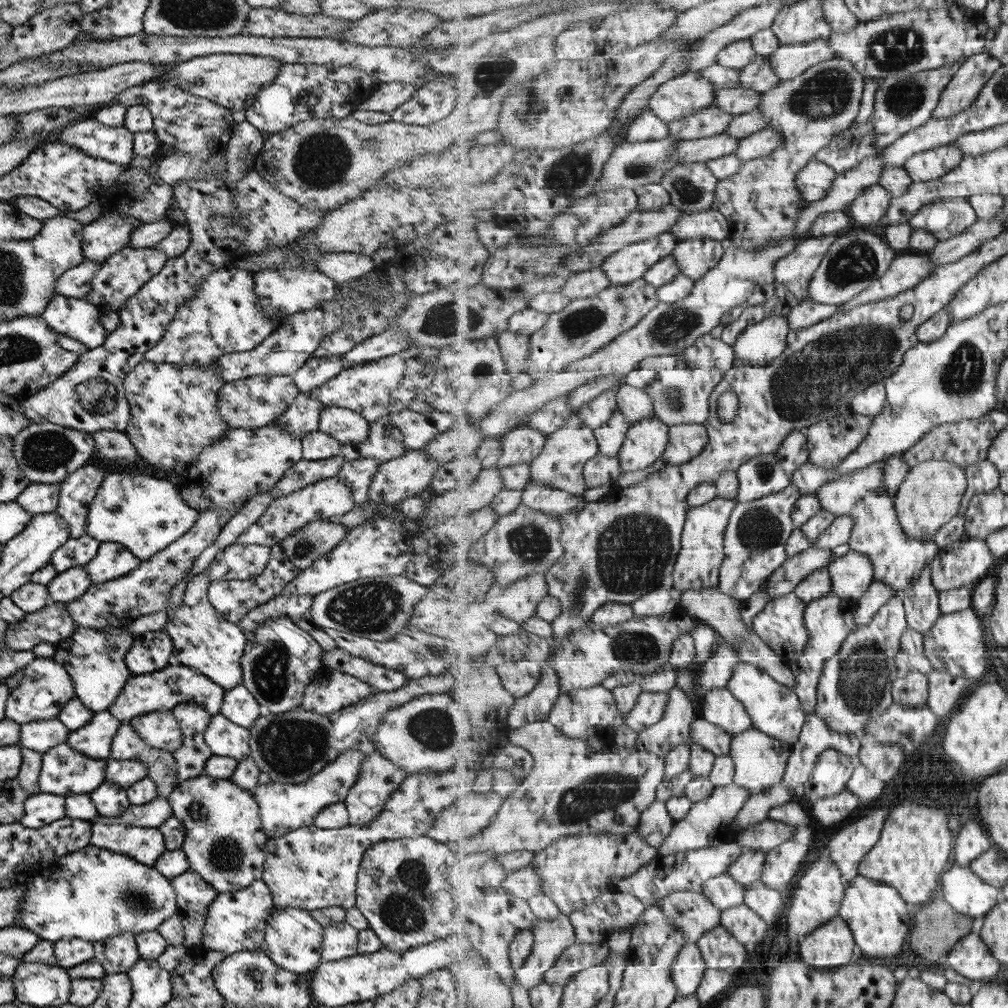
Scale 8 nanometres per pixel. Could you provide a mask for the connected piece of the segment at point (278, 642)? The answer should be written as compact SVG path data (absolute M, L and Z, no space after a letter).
M286 616L270 618L255 628L253 632L254 642L245 647L243 657L240 660L241 671L243 671L240 684L255 697L262 712L281 714L300 707L303 690L311 682L315 672L322 667L321 647L308 632L301 630Z

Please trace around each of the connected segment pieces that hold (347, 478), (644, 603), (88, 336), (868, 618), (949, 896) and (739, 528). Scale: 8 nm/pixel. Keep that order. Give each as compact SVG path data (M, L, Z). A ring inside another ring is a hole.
M358 458L344 461L336 474L337 478L350 486L355 507L363 508L368 500L367 487L377 470L378 462L374 458Z
M674 587L670 589L659 588L659 590L653 590L645 597L632 602L631 605L634 608L634 614L640 617L659 616L681 606L682 594L683 592Z
M53 294L40 318L57 334L69 336L92 349L100 347L108 333L98 321L100 312L99 307L83 299Z
M874 581L863 597L856 600L855 622L858 626L866 626L872 622L876 612L881 610L893 598L903 598L903 592L895 591L893 587L881 581Z
M952 864L943 876L945 900L959 913L985 917L1002 899L1001 890L986 883L973 869Z
M791 484L781 492L768 494L751 502L738 503L725 534L725 562L720 568L719 589L740 601L749 600L761 590L771 575L788 560L787 546L795 531L791 520L795 503L802 497L798 486Z

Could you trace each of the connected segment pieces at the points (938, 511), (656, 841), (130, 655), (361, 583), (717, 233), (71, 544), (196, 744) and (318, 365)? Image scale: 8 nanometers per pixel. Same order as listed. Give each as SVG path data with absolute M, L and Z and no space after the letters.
M931 459L912 467L894 496L894 503L904 532L909 537L922 541L934 538L943 526L957 517L967 489L966 469L957 463Z
M657 800L648 810L641 813L636 830L645 842L659 848L666 841L675 823L676 820L670 815L666 804Z
M164 629L141 633L129 645L123 662L132 675L149 674L172 663L171 636Z
M403 574L362 577L313 595L310 619L319 629L346 631L358 637L383 642L393 638L408 624L415 604L426 594L426 586L419 585Z
M711 208L699 213L682 214L680 220L669 231L680 241L700 237L721 241L730 238L732 225L725 215Z
M85 533L79 537L70 537L53 552L48 565L59 573L75 566L83 567L93 559L99 544L99 541L95 541Z
M191 701L176 704L170 711L182 734L180 747L170 752L176 764L175 786L202 774L203 763L211 755L203 740L211 715L203 705Z
M342 355L321 358L310 357L290 375L299 393L308 394L308 390L319 386L329 377L342 369Z

